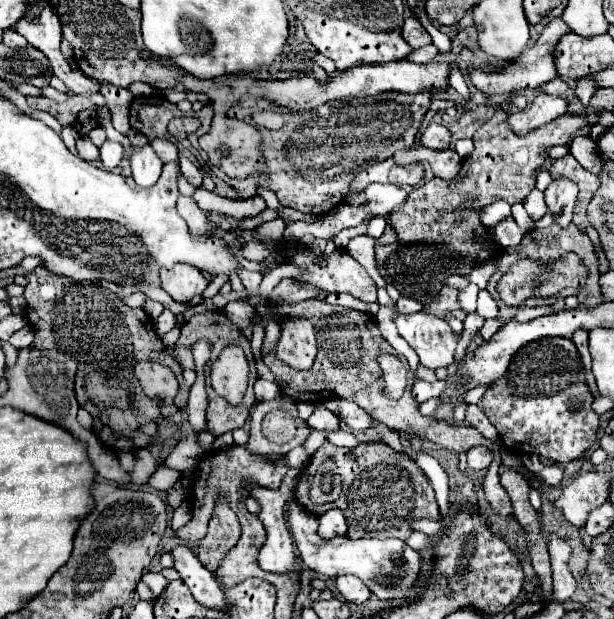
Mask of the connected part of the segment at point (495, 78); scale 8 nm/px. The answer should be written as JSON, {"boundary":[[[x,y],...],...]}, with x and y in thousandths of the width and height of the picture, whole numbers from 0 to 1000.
{"boundary":[[[899,29],[899,36],[886,45],[886,52],[879,55],[879,61],[873,65],[873,71],[866,78],[860,78],[850,90],[847,100],[837,100],[831,103],[824,113],[818,116],[785,116],[785,113],[772,113],[765,110],[765,123],[769,123],[769,136],[785,145],[788,152],[831,152],[844,142],[876,142],[883,139],[886,132],[896,132],[899,126],[909,123],[906,116],[906,97],[902,97],[902,84],[906,84],[906,71],[912,68],[912,58],[922,58],[925,52],[932,52],[925,45],[925,39],[919,39],[915,29]]]}

